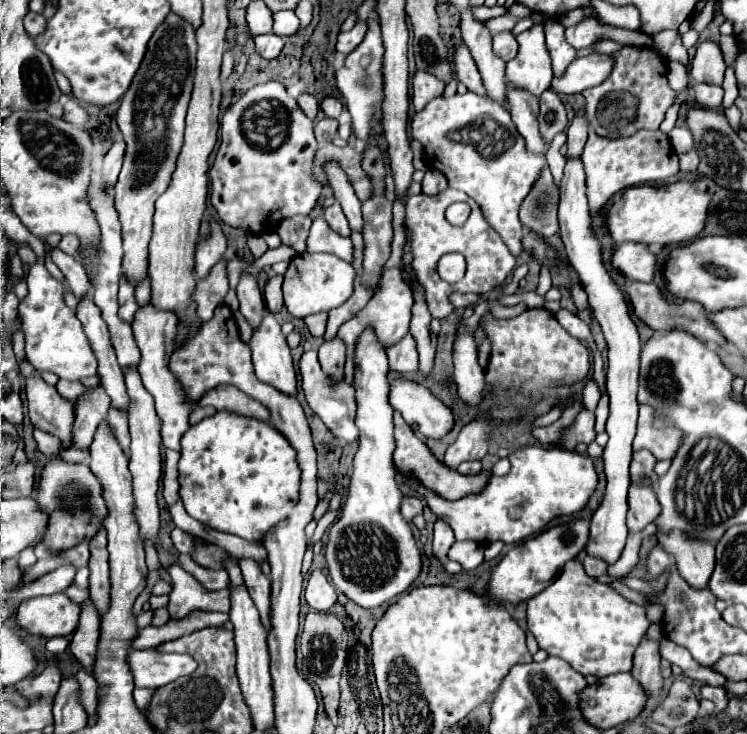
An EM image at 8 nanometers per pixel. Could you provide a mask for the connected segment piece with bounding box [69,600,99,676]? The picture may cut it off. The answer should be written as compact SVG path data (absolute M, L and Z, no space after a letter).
M85 600L81 604L81 620L79 626L71 638L69 650L71 654L81 662L81 666L87 670L87 674L93 676L93 652L97 652L97 636L99 636L99 622L97 622L97 610L93 608L91 600Z

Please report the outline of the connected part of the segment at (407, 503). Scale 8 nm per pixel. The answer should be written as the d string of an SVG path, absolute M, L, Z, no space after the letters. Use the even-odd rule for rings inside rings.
M407 496L403 498L403 502L401 502L401 514L403 514L403 518L407 522L411 522L421 512L423 512L423 504L421 504L419 498L407 498Z

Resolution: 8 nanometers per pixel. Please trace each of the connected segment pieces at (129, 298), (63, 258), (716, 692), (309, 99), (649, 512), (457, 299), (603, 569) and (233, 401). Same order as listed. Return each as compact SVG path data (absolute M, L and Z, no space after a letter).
M121 274L121 280L119 280L119 318L123 318L125 322L131 322L135 310L137 310L135 284L129 284L129 280L125 280L125 274Z
M59 248L51 250L51 260L57 264L57 268L63 272L67 286L71 288L71 292L81 300L81 296L87 296L87 292L91 290L89 278L85 268L81 266L81 262L77 262L77 258L61 252Z
M703 686L703 688L701 688L701 698L707 698L707 700L715 702L717 710L723 710L725 704L729 702L727 692L725 692L723 688L713 688L713 686Z
M301 94L301 96L297 98L297 104L301 106L301 110L303 110L311 120L317 118L317 114L319 114L319 106L317 106L315 96L311 96L311 94Z
M649 480L631 482L629 486L629 512L627 512L627 528L629 530L643 530L647 524L651 524L661 512L661 506L655 498L653 488L649 486Z
M453 292L449 294L449 302L453 304L453 308L467 308L477 300L477 294L461 294L461 292Z
M585 556L585 560L583 560L582 565L583 568L585 568L585 572L587 572L589 576L593 576L593 578L599 578L599 576L607 574L607 566L605 566L601 560L597 560L597 558Z
M217 386L213 390L209 390L201 400L199 404L209 404L217 410L231 410L231 412L237 412L237 414L243 414L243 416L251 416L251 418L257 418L257 420L267 420L269 422L269 410L245 396L245 392L241 392L239 388L233 388L233 386Z

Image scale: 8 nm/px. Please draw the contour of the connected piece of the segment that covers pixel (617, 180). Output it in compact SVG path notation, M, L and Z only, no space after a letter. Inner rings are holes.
M591 130L581 160L587 176L587 200L591 212L599 212L619 190L627 190L631 186L647 182L663 182L679 172L679 158L671 148L669 136L661 130L641 130L633 136L621 138L603 138Z

